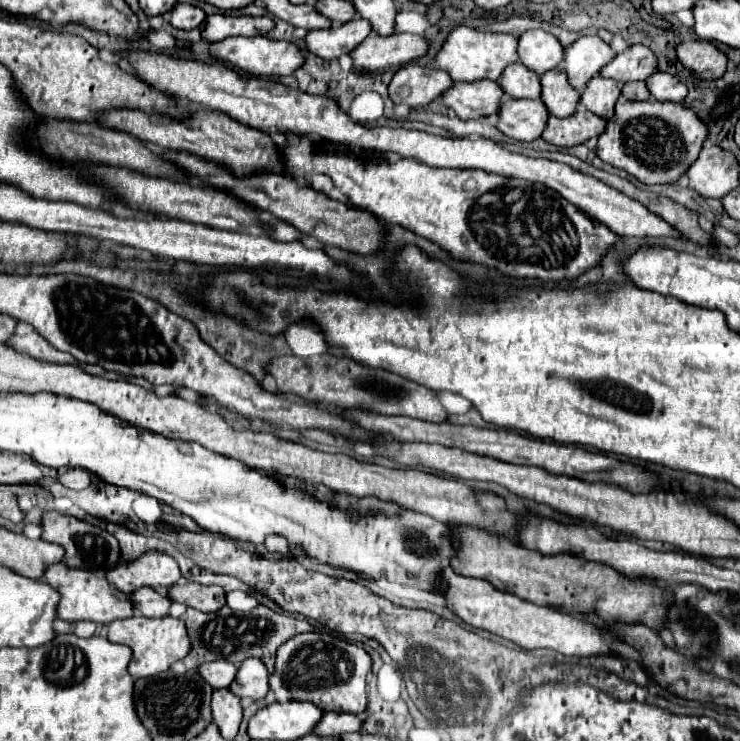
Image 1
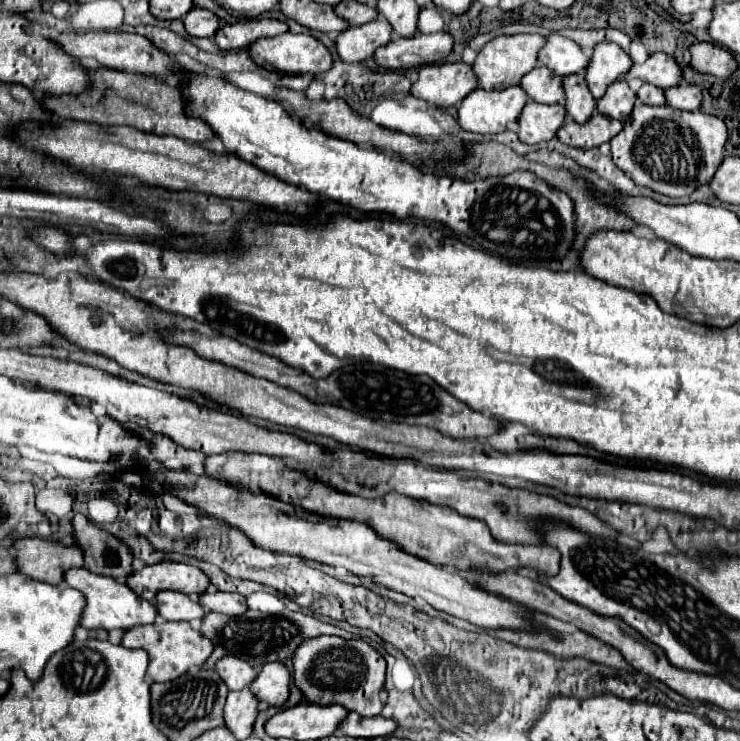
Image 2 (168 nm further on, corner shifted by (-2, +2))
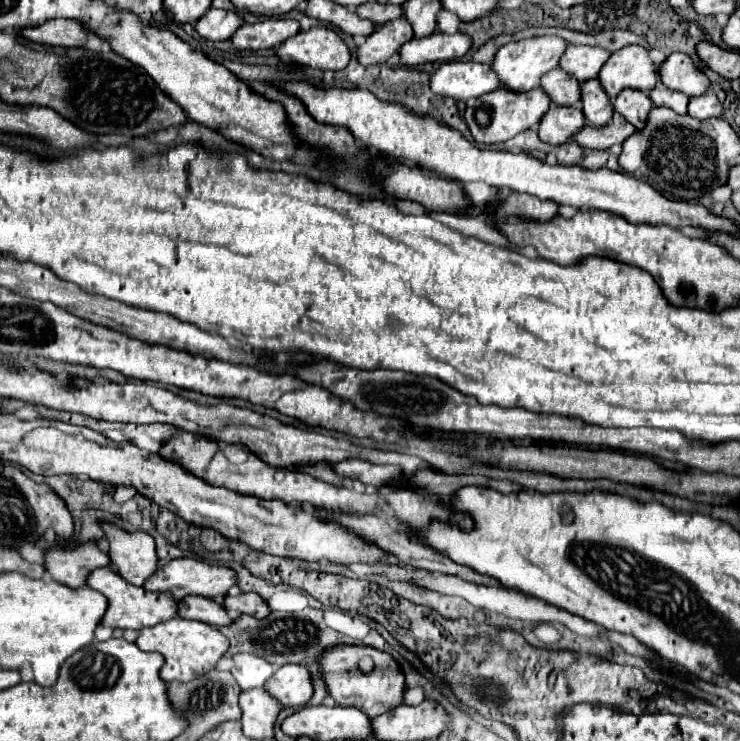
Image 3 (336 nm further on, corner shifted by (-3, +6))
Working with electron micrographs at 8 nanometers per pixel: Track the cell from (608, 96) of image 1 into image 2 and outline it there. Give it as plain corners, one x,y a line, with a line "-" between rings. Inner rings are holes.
617,79
613,81
605,95
601,99
597,99
597,111
601,115
607,115
607,117
613,117
613,119
619,119
619,121
625,121
627,115
631,115
631,107
635,105
635,93
629,89
627,81
623,79

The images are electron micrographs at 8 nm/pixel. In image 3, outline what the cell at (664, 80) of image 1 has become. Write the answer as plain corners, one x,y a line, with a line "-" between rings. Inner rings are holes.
708,93
708,95
700,95
700,99
690,99
688,113
696,119
710,119
710,117
722,117
724,107
714,93

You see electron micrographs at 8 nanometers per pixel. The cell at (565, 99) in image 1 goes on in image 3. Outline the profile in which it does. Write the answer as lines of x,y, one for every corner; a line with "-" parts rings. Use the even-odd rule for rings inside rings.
590,79
588,83
582,83
582,111
588,123
594,127
604,127
610,123
614,115
614,107
598,79

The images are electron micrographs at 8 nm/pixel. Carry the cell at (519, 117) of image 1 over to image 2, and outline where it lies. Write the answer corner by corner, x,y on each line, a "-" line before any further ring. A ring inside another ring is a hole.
525,103
519,119
517,119
517,135
523,143
535,145
545,143
555,137
557,129
563,125
565,119
565,107
555,105
543,105
543,103

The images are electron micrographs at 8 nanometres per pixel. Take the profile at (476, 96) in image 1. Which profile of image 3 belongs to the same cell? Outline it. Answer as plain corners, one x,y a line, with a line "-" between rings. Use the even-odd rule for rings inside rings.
500,87
498,91
492,91
488,95
482,95
474,101
470,101
464,117
466,117
468,129
474,137
474,141
484,143
484,145
492,145
492,143
508,141
508,139
516,137
518,133
538,125
540,119
550,109
550,105
552,105
550,97
540,87
536,91
528,91
528,93
518,93
508,87

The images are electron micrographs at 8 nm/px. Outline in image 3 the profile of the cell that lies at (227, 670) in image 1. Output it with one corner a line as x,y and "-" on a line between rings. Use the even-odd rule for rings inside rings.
240,653
234,655
232,675
242,691
248,691
254,687
264,687
264,683
274,675
274,667
262,657
256,657
252,653

